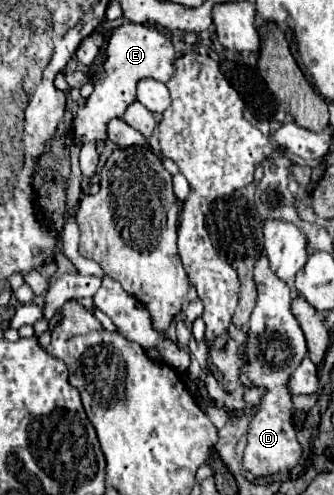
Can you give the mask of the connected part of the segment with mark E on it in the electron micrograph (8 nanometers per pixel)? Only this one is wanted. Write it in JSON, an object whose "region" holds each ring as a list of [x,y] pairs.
{"region":[[[124,23],[118,29],[114,29],[108,51],[106,51],[106,63],[102,71],[96,77],[94,91],[86,99],[84,107],[78,109],[76,119],[72,123],[74,129],[74,141],[106,141],[106,125],[114,117],[122,117],[126,107],[136,101],[136,85],[140,79],[158,79],[166,83],[174,75],[174,59],[176,53],[172,49],[172,41],[162,35],[158,29],[152,29],[142,23]]]}

